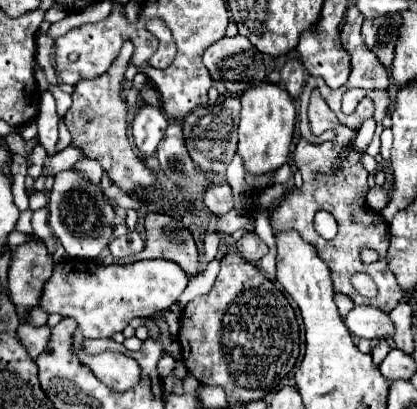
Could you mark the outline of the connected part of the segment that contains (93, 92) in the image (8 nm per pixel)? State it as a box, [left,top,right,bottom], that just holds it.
[65,52,157,194]

